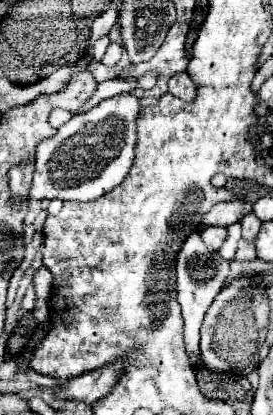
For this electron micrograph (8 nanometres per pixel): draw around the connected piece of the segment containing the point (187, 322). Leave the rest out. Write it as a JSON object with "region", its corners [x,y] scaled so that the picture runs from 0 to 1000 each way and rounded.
{"region":[[[696,564],[696,573],[681,573],[659,612],[652,612],[652,641],[645,641],[645,684],[652,684],[652,728],[667,737],[667,771],[674,771],[674,834],[681,834],[681,853],[696,867],[696,882],[718,892],[733,882],[733,786],[747,771],[755,747],[769,742],[769,733],[784,728],[784,713],[813,699],[813,689],[799,689],[799,607],[769,602],[733,564]]]}

